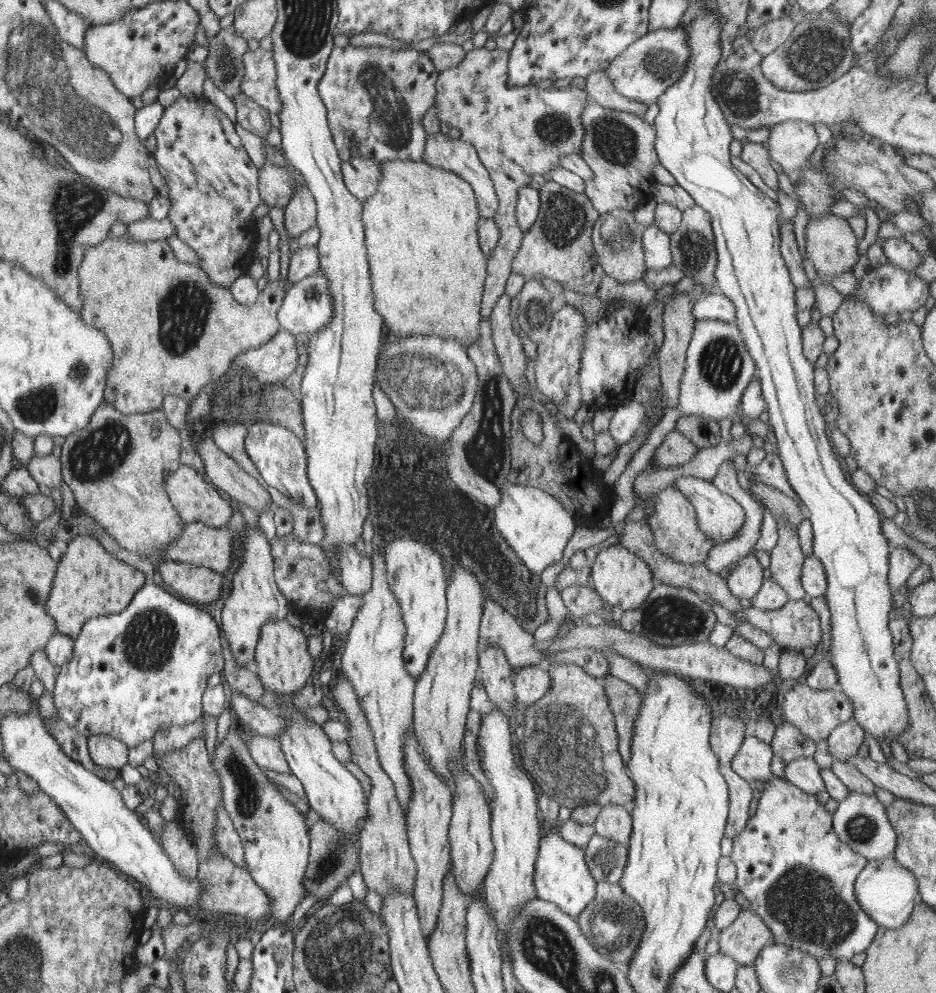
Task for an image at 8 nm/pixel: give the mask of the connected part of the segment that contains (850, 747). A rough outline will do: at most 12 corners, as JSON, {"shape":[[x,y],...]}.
{"shape":[[853,717],[825,738],[833,761],[846,762],[864,743]]}

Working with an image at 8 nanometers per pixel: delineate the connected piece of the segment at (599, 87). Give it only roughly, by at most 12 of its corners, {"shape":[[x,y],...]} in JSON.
{"shape":[[591,72],[584,90],[591,102],[642,118],[645,104],[615,92],[606,72]]}

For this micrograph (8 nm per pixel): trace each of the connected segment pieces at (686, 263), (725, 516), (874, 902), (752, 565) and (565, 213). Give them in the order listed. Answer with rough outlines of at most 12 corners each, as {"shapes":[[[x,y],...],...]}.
{"shapes":[[[682,211],[669,237],[673,266],[714,290],[716,252],[709,214]],[[686,471],[672,486],[690,502],[699,531],[729,542],[745,516],[711,481]],[[892,858],[867,861],[854,880],[863,912],[900,927],[920,900]],[[753,548],[725,577],[731,596],[750,599],[762,583]],[[551,179],[510,272],[603,301],[651,304],[596,264],[598,212]]]}

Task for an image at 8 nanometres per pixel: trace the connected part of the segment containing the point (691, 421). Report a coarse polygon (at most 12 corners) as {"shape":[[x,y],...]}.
{"shape":[[678,417],[674,428],[698,449],[722,440],[718,422]]}

